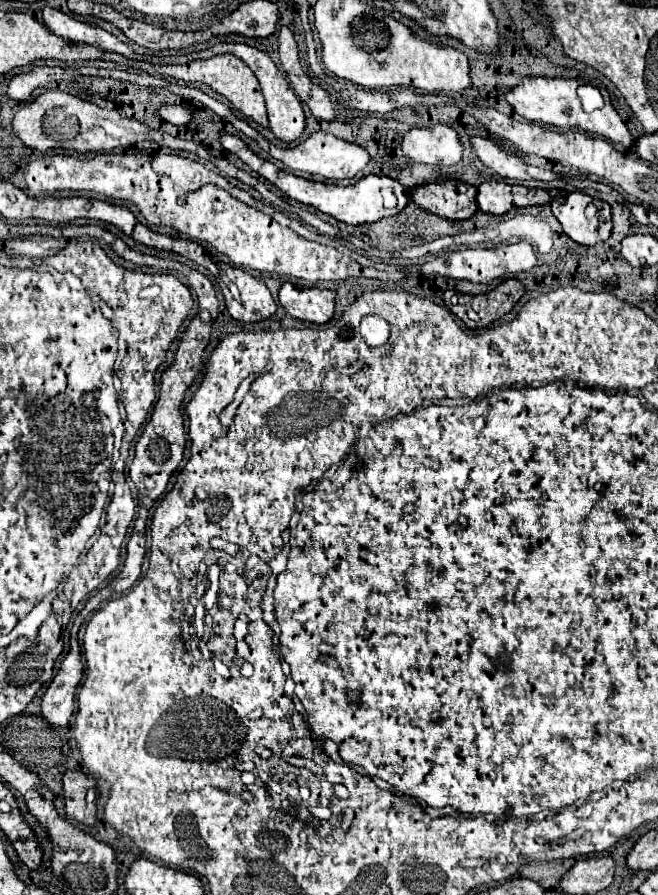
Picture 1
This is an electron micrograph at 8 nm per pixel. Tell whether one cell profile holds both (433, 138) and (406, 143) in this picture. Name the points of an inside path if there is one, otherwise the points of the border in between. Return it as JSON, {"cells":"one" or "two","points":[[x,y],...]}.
{"cells":"one","points":[[421,143]]}

